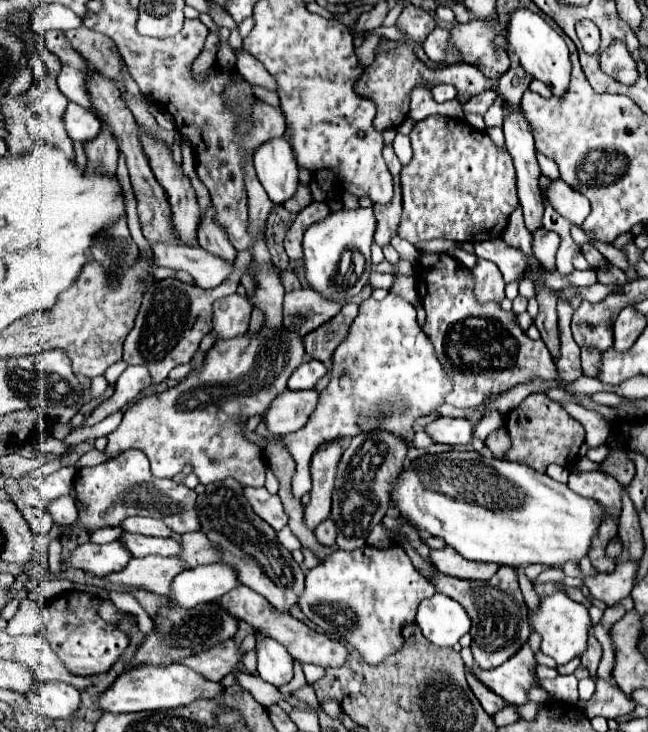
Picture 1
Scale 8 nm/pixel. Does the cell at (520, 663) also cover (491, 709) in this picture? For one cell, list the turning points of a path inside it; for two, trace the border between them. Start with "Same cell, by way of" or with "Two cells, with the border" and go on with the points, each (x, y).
Two cells, with the border (468, 670), (479, 682), (482, 682), (489, 688), (491, 692), (505, 700), (506, 705)

